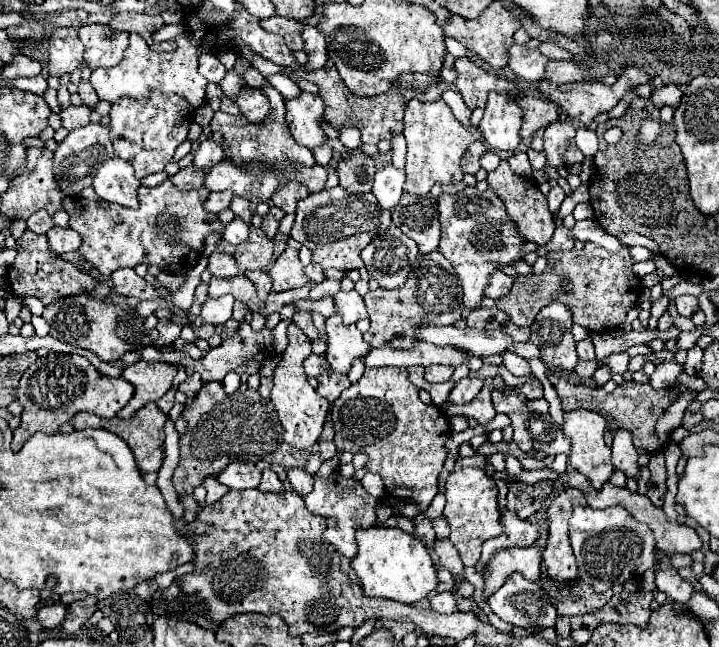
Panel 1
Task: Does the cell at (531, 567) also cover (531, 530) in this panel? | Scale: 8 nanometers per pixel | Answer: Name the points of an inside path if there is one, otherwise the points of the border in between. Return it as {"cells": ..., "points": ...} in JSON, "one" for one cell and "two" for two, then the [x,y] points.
{"cells":"two","points":[[483,573],[485,566],[488,565],[490,559],[493,557],[493,554],[496,553],[497,550],[509,549],[513,546],[531,547],[535,545]]}

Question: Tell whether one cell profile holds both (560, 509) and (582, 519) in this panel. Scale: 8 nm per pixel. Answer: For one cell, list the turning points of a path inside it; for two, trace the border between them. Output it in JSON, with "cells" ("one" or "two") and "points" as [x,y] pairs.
{"cells":"two","points":[[574,508],[573,515],[569,520],[569,536],[570,545],[572,546],[572,551],[574,557],[576,558],[576,563],[578,566],[578,577]]}

